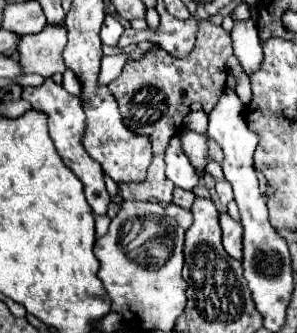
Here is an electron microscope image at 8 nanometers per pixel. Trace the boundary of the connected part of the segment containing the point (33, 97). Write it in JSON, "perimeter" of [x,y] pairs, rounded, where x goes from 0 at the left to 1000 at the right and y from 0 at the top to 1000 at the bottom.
{"perimeter":[[[162,234],[141,258],[88,258],[74,294],[94,300],[114,330],[135,330],[135,336],[155,336],[155,342],[162,342],[168,414],[182,420],[182,438],[189,438],[195,462],[209,468],[215,492],[222,492],[222,498],[263,529],[263,541],[283,553],[283,583],[290,583],[290,601],[296,601],[296,613],[303,613],[303,625],[316,631],[316,643],[350,649],[357,631],[364,631],[364,613],[370,613],[370,589],[364,589],[357,559],[350,559],[350,523],[343,523],[337,492],[330,492],[316,474],[303,474],[296,456],[290,456],[290,450],[276,444],[276,432],[269,432],[276,390],[283,390],[283,330],[276,330],[269,294],[229,282],[202,252],[189,252],[189,246],[168,240],[168,234]]]}

